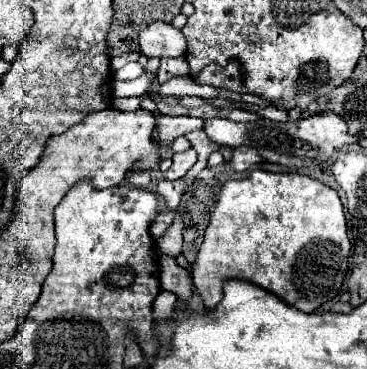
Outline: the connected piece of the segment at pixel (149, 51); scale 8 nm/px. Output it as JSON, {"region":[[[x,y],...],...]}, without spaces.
{"region":[[[155,21],[139,33],[141,53],[145,57],[181,57],[185,55],[187,41],[179,29],[171,23]]]}

